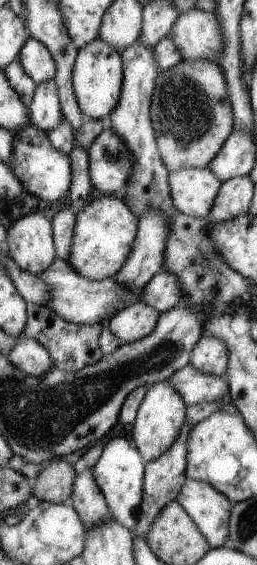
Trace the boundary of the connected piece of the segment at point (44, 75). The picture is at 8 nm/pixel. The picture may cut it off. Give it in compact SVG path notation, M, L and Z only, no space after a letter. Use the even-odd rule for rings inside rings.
M31 37L24 40L16 58L23 72L35 84L48 81L55 74L55 61L44 44Z

